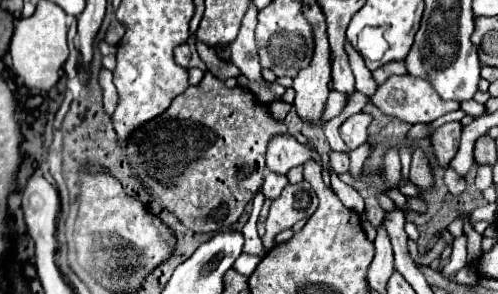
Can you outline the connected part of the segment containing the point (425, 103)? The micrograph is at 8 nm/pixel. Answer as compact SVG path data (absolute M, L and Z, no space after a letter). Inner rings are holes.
M402 75L402 77L390 77L384 85L380 85L376 89L376 93L370 97L370 101L386 115L396 117L404 123L432 123L438 117L460 109L460 103L456 101L444 101L440 99L440 95L434 91L434 87L430 85L428 79L420 79L420 77L412 77L412 75Z

